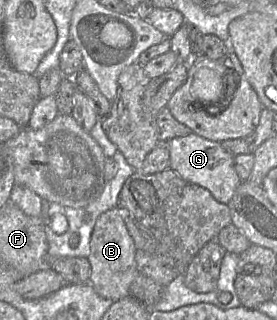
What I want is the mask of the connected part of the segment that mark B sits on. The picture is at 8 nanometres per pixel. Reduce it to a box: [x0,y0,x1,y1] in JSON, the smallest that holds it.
[87,207,138,301]

